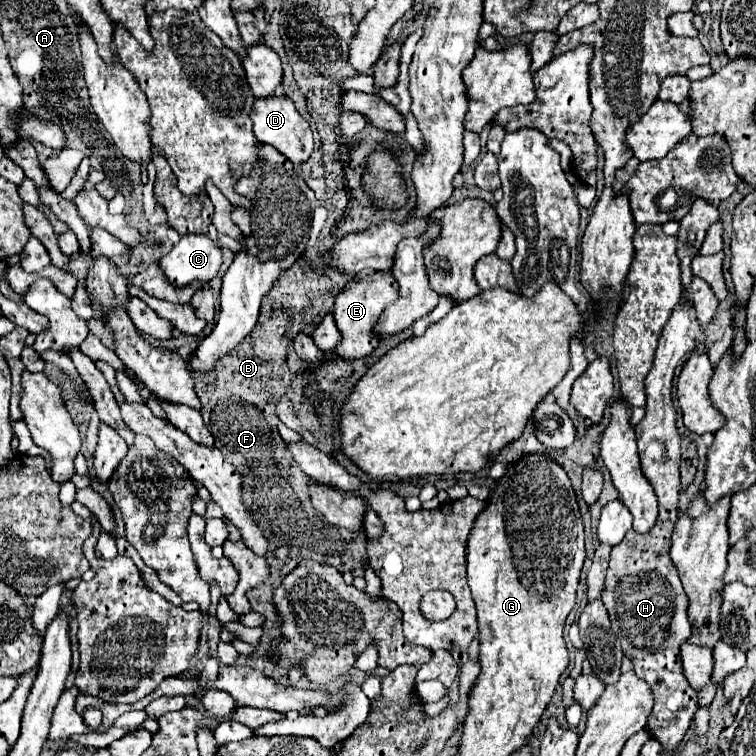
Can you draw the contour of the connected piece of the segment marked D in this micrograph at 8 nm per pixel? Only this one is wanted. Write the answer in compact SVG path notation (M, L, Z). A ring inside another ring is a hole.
M272 96L272 98L264 98L264 100L256 98L252 106L254 106L254 110L252 110L250 118L254 122L254 134L256 134L258 142L274 146L294 166L300 166L302 162L306 162L310 158L312 148L314 148L310 124L300 116L300 112L296 110L294 102L288 96Z

